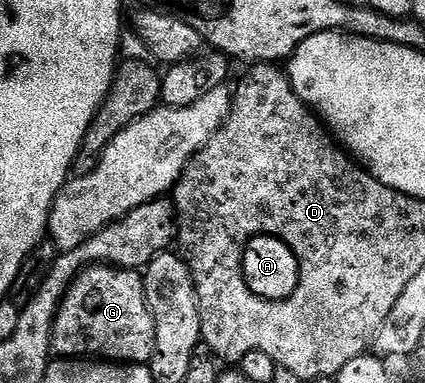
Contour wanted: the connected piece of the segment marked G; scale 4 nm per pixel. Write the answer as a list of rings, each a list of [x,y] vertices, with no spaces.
[[[91,265],[74,278],[54,318],[51,352],[64,359],[93,357],[119,365],[146,365],[154,355],[156,325],[146,300],[146,280],[138,271]]]

